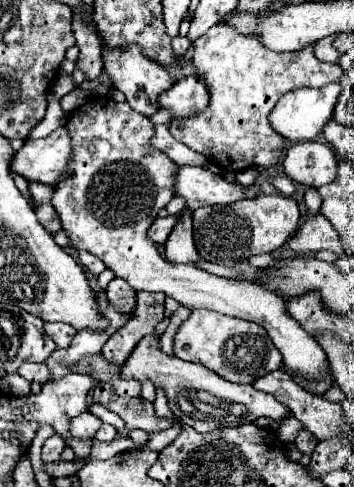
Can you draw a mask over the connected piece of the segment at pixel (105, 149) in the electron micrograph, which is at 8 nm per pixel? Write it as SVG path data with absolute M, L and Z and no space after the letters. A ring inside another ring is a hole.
M90 97L84 105L74 109L68 115L66 129L70 131L70 137L74 139L74 159L70 159L70 177L58 181L52 197L52 205L60 215L62 227L68 233L74 249L84 249L94 255L98 255L108 269L114 271L116 277L122 277L128 281L128 285L136 291L162 291L164 295L176 299L178 303L198 309L206 307L218 313L226 313L232 317L248 319L258 325L262 325L268 333L268 337L274 341L276 349L284 357L284 365L290 367L290 371L302 379L320 379L330 375L328 359L322 347L318 347L318 341L314 341L298 323L292 319L292 315L286 311L286 303L280 295L268 291L264 285L256 281L246 279L226 279L212 273L206 273L194 265L174 265L162 259L162 255L156 249L156 243L148 237L148 229L154 223L158 211L166 207L166 203L174 197L174 171L178 169L176 163L172 163L166 155L160 155L160 151L154 151L150 147L150 135L154 135L154 125L148 117L136 113L126 101L116 103L110 97Z

